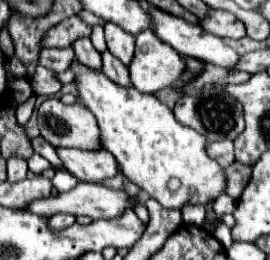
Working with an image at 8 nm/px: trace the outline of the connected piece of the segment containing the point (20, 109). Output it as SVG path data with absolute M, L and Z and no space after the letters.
M34 96L26 104L18 104L16 106L16 120L18 120L18 124L24 126L30 120L32 112L34 112Z

